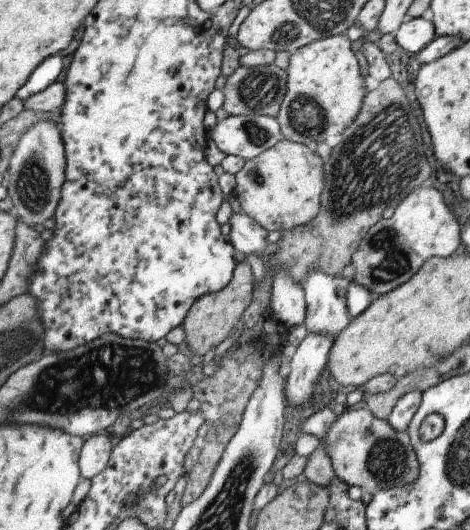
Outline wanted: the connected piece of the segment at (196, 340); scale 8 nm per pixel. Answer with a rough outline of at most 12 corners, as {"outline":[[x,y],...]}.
{"outline":[[251,269],[200,296],[180,326],[196,356],[217,346],[252,302]]}

